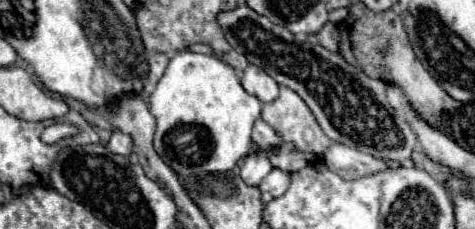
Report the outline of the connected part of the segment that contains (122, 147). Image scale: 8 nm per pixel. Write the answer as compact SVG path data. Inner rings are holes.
M113 130L113 136L107 144L107 148L113 154L121 154L121 156L129 156L133 152L133 140L129 134L123 134L121 130Z

